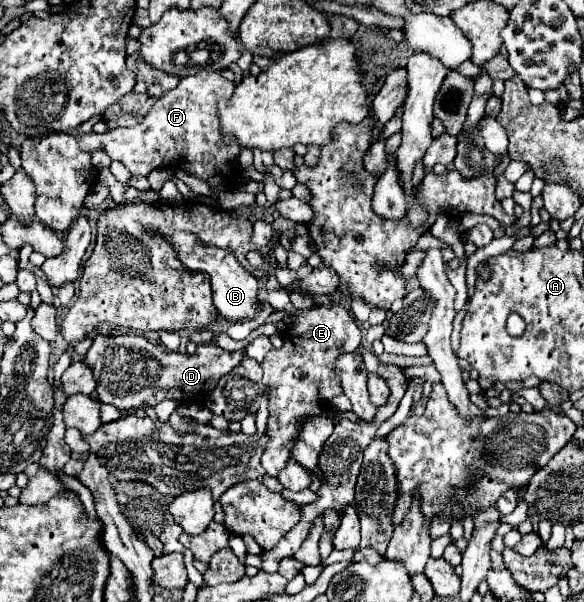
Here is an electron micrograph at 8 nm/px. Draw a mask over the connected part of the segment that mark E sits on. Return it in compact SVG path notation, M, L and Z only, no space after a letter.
M315 304L311 310L299 312L297 322L281 332L283 346L271 348L261 362L263 386L269 390L269 420L267 430L269 446L261 456L261 466L269 476L277 476L285 462L291 458L291 442L301 430L301 422L307 416L317 416L327 410L329 402L343 394L341 378L335 374L333 366L339 354L355 352L361 344L361 328L339 304Z

